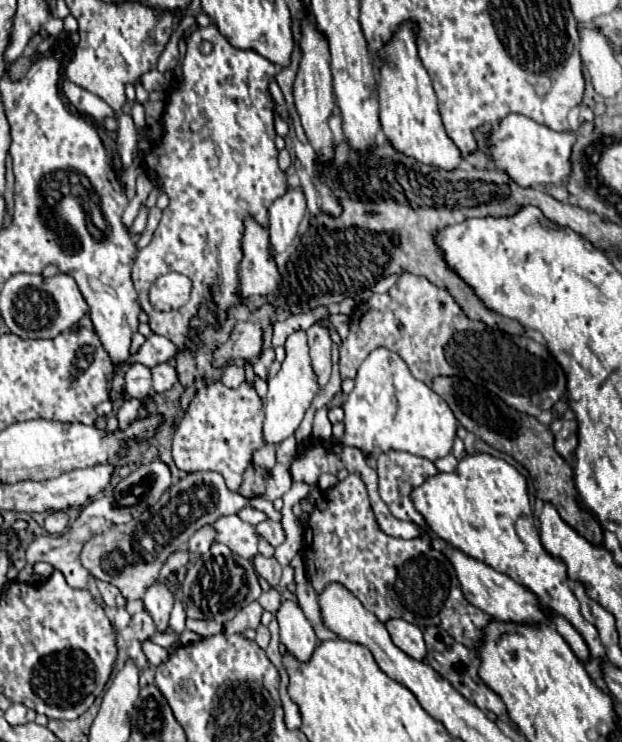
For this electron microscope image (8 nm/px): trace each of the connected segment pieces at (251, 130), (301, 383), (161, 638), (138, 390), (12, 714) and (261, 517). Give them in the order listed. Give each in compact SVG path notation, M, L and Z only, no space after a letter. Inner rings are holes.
M211 23L209 27L195 29L187 41L187 53L183 61L183 79L171 87L165 115L163 115L163 139L145 155L147 165L157 173L165 193L169 195L169 207L163 211L159 227L153 233L153 239L147 247L137 253L133 265L133 283L139 293L139 301L143 311L151 317L149 327L153 333L167 337L179 349L193 345L195 341L189 337L189 319L203 305L203 299L213 293L213 301L217 303L217 317L225 319L225 311L233 303L243 303L237 295L237 265L241 261L241 233L243 233L243 217L253 215L261 225L267 225L267 209L269 205L285 195L287 183L285 173L277 165L277 149L275 149L275 127L273 127L273 111L271 111L271 95L267 93L269 81L275 77L275 65L261 57L255 51L243 51L233 45L219 33L219 29ZM201 41L211 41L213 51L203 55L199 51ZM177 271L191 279L191 299L187 305L179 307L171 313L159 313L149 303L149 287L161 275Z
M295 331L285 341L285 359L281 363L279 373L273 379L269 379L269 391L267 391L267 401L265 401L265 427L263 427L265 441L281 443L289 435L293 435L305 411L311 407L311 401L317 391L319 391L319 385L317 385L317 375L313 373L313 367L311 367L307 333Z
M161 633L161 634L154 635L151 638L151 641L153 641L158 645L161 645L166 649L170 649L174 644L180 642L180 638L175 633Z
M131 365L125 371L125 395L133 397L133 399L141 399L147 397L151 391L151 371L145 365Z
M13 703L5 711L5 719L9 721L9 725L23 725L23 723L35 721L35 715L37 713L33 713L33 709L27 709L25 705L17 705L17 703Z
M241 509L241 513L237 513L243 521L247 521L247 523L251 523L251 525L257 525L257 523L261 523L261 521L265 521L267 519L267 515L263 513L263 511L257 511L257 509Z

